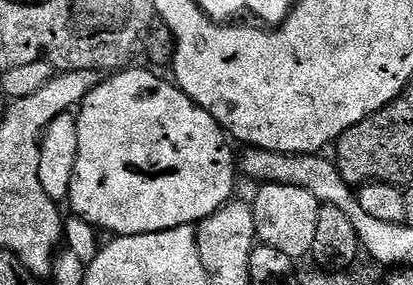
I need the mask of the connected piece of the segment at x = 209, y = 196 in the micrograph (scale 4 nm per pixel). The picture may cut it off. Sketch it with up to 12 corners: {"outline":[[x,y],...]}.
{"outline":[[127,67],[82,100],[73,216],[198,222],[236,153],[177,85]]}

